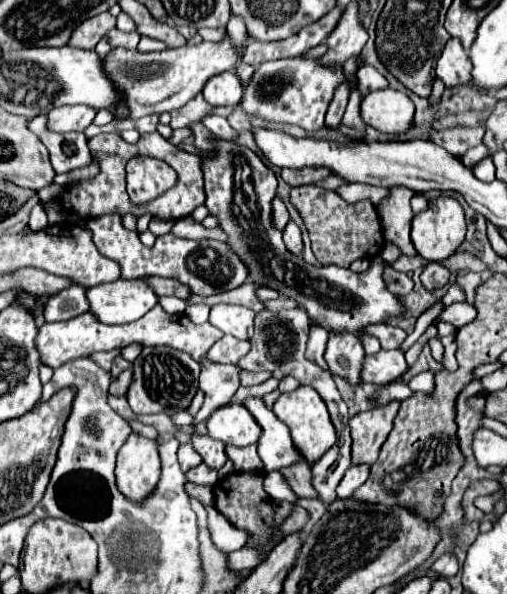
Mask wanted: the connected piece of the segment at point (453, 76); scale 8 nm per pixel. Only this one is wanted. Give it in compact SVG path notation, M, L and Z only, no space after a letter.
M451 38L439 60L437 60L437 78L443 80L445 88L455 88L455 86L467 86L471 82L471 60L465 48L457 38Z

